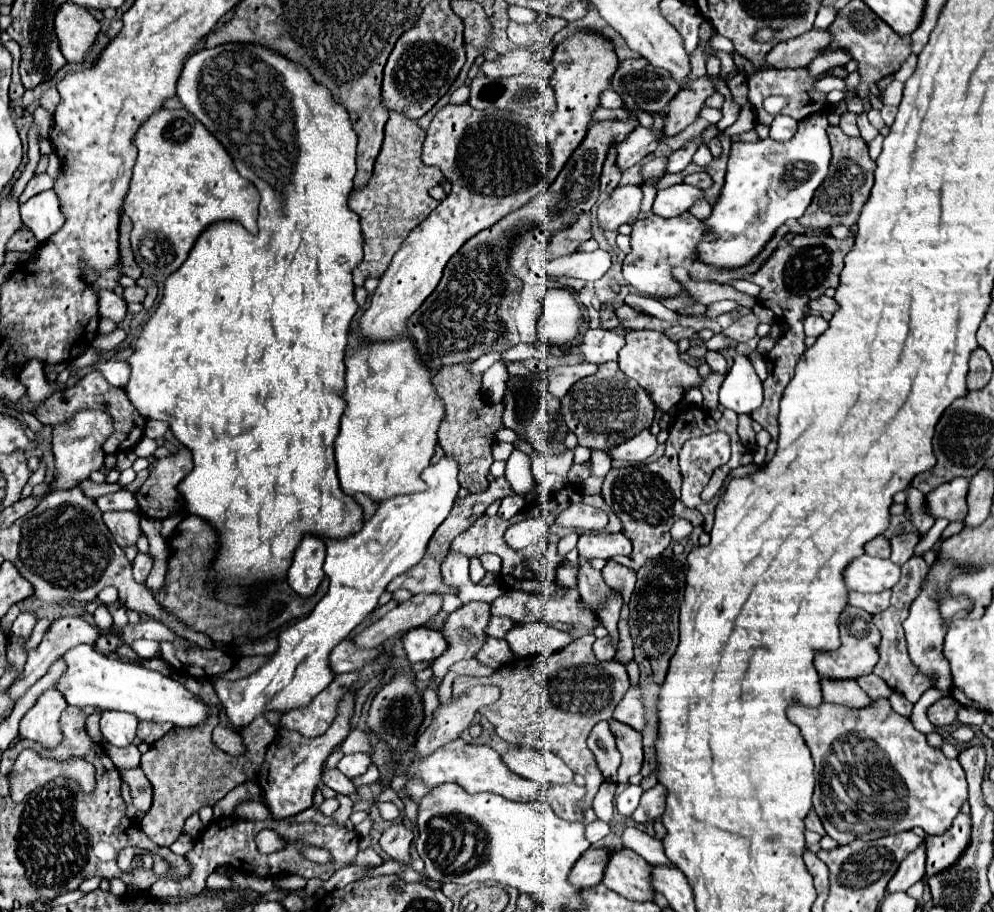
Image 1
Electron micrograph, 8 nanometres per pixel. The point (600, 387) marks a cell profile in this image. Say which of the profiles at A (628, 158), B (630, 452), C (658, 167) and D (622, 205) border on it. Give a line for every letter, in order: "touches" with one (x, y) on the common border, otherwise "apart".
A: apart
B: touches (628, 440)
C: apart
D: apart

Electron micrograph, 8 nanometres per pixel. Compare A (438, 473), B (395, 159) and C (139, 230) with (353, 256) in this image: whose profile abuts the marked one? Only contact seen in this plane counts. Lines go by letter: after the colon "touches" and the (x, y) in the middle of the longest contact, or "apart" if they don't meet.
A: touches (347, 535)
B: touches (360, 233)
C: touches (240, 173)

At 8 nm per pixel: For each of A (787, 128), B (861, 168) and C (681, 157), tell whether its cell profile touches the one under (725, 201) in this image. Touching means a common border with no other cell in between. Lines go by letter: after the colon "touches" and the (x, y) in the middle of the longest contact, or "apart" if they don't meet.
A: touches (786, 140)
B: touches (827, 170)
C: apart

